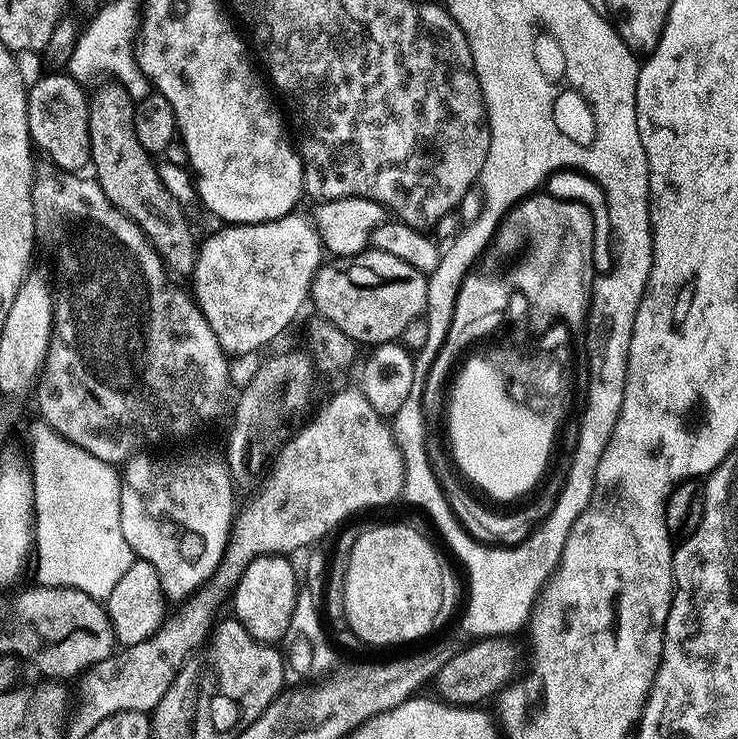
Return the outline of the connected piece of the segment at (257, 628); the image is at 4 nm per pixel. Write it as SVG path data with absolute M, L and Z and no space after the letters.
M287 555L259 556L246 566L235 592L230 597L235 619L255 639L263 644L275 645L283 641L294 614L294 606L298 589L298 574L292 569Z

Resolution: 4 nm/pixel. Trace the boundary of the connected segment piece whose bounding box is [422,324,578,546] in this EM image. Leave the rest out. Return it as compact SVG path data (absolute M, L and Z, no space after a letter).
M456 324L456 328L450 326L430 370L426 374L426 382L422 390L422 410L424 411L424 423L428 425L428 437L426 438L426 450L428 451L428 461L434 470L436 480L440 483L445 498L448 500L450 510L458 518L461 526L468 531L475 540L489 546L511 546L521 544L536 527L543 522L554 510L556 500L560 496L562 486L568 477L568 471L572 465L572 455L576 449L577 425L572 422L565 423L556 434L555 449L551 455L551 467L548 468L546 479L539 485L535 493L536 501L528 504L525 508L520 508L517 512L491 512L484 504L479 504L474 497L468 493L469 485L462 479L460 472L454 467L450 459L449 449L446 447L446 436L442 428L442 421L446 416L446 393L450 388L450 377L457 367L458 359L456 355L463 350L466 345L472 342L468 336L468 328L464 324Z

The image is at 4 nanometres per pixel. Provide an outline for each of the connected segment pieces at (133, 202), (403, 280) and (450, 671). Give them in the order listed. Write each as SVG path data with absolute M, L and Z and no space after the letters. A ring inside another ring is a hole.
M117 84L95 92L89 99L91 167L97 184L112 205L126 214L141 229L148 242L164 261L173 277L189 277L196 268L198 242L184 216L185 209L166 190L159 178L157 163L142 146L134 131L135 103L124 88Z
M365 250L357 256L342 256L329 259L321 263L316 271L316 277L312 280L310 293L311 307L316 307L321 317L329 320L342 334L346 334L357 345L375 346L378 344L390 344L400 340L402 330L410 326L410 322L421 319L426 306L426 290L428 289L428 278L425 273L414 270L414 266L406 266L394 258L394 254Z
M486 636L468 642L461 652L452 652L450 662L442 666L438 677L439 695L449 704L457 706L480 706L504 691L517 679L520 668L520 648L515 639L503 636ZM516 671L518 671L516 673Z

